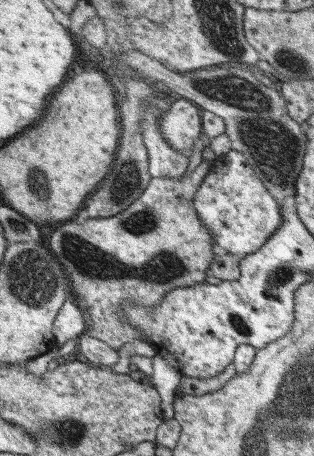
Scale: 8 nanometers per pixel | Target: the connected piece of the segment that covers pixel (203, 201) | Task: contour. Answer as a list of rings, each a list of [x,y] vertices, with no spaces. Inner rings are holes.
[[[233,148],[214,160],[213,169],[201,184],[194,202],[218,250],[225,250],[241,260],[258,252],[282,226],[282,203],[270,194],[246,155]]]

